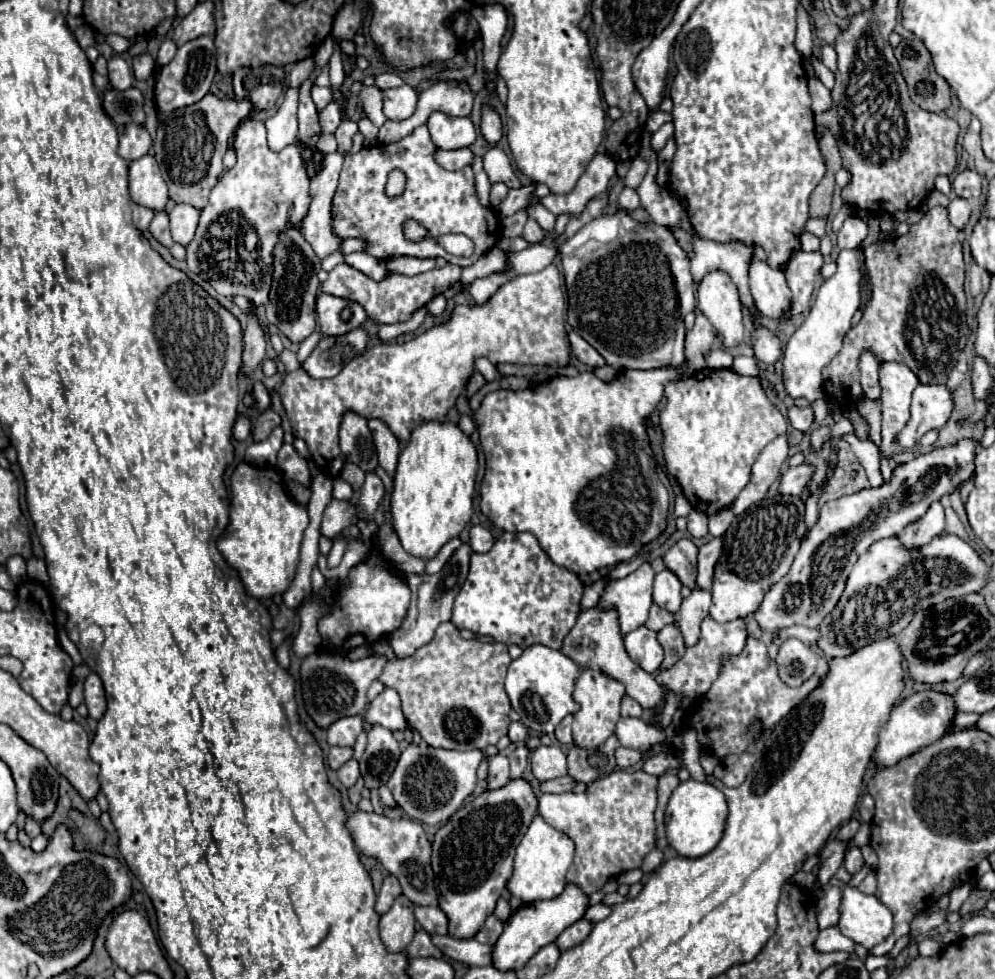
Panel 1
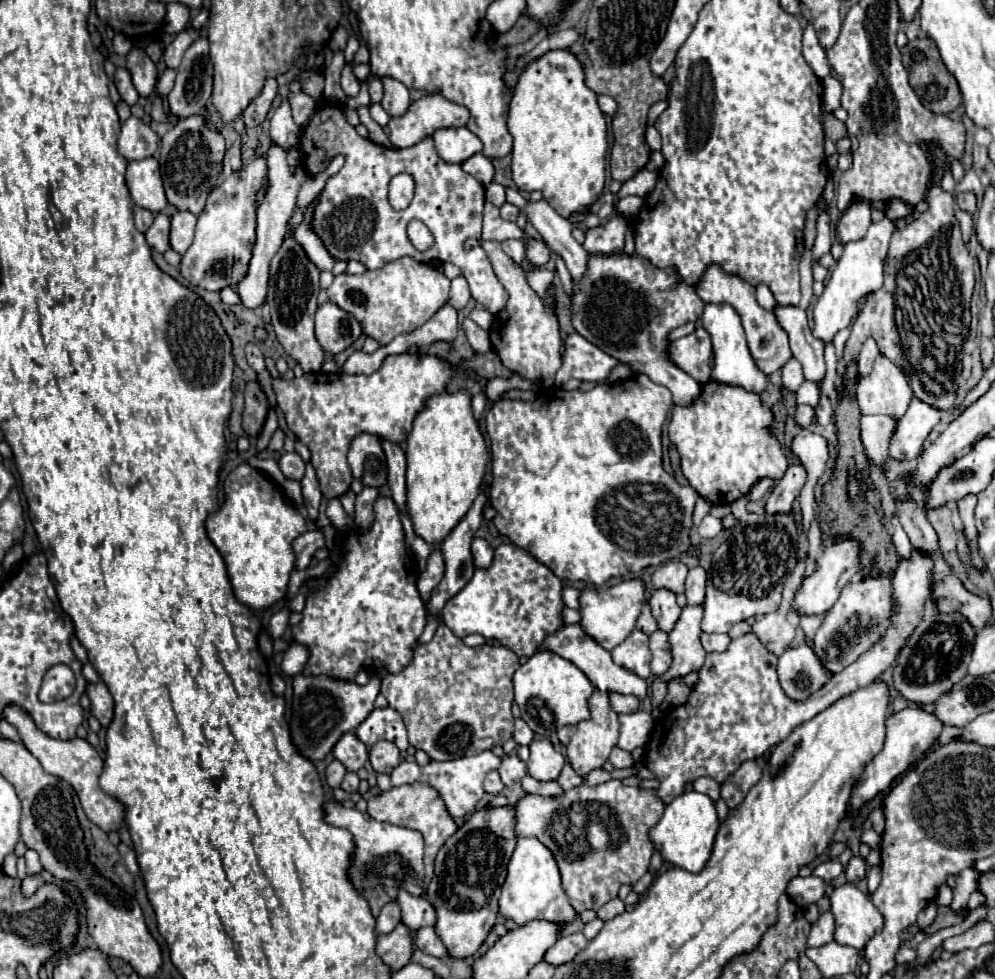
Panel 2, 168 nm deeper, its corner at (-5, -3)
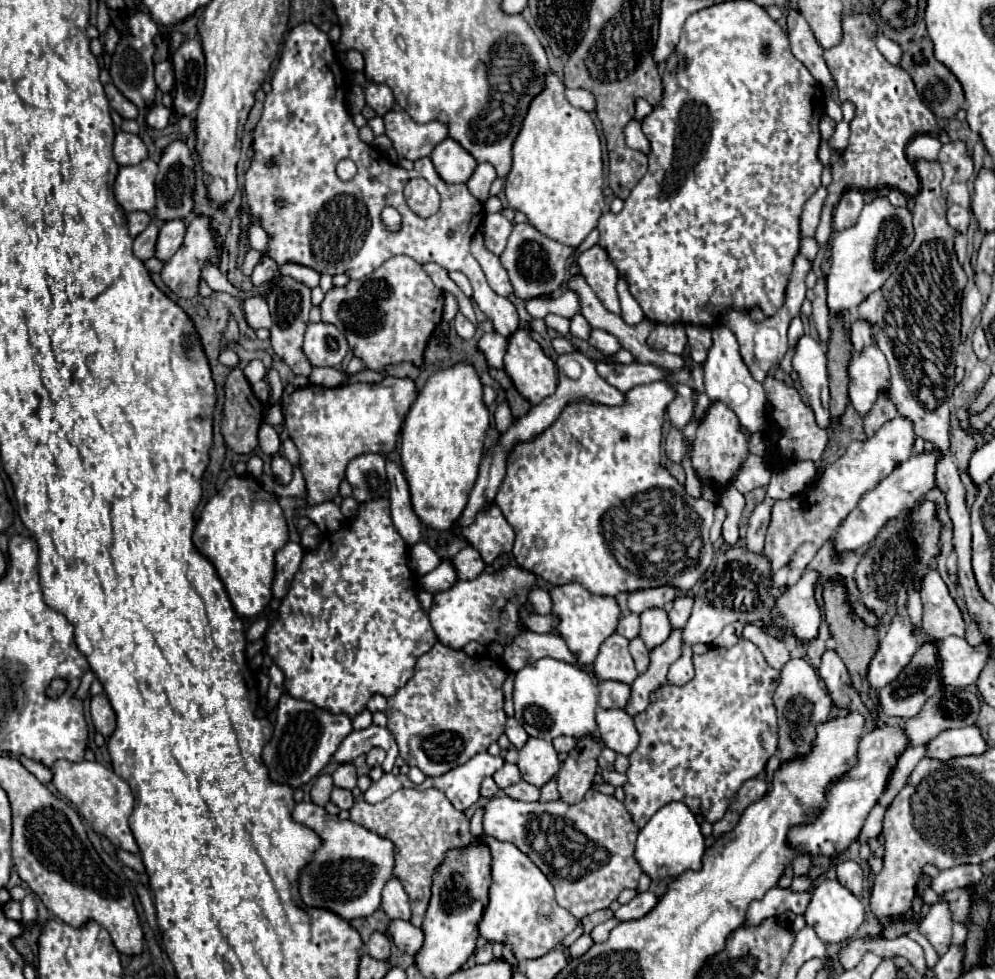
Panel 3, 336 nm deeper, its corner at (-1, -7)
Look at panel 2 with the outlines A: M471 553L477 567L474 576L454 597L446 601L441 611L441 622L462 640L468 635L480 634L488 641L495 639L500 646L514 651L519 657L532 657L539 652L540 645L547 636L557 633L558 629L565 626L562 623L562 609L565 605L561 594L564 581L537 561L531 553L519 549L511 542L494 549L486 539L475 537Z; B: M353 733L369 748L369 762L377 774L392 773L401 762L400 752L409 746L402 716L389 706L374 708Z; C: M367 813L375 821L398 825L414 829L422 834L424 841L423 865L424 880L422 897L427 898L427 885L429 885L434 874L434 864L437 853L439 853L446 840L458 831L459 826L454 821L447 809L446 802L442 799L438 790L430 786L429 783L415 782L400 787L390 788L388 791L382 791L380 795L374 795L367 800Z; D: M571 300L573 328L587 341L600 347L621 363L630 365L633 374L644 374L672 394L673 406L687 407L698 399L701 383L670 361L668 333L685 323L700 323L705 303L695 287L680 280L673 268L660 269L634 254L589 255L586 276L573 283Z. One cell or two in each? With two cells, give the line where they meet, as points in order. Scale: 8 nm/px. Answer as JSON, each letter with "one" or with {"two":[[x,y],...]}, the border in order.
{"A":{"two":[[495,549],[491,563],[486,568],[477,568]]},"B":{"two":[[368,747],[378,740],[387,739],[400,751]]},"C":"one","D":"one"}

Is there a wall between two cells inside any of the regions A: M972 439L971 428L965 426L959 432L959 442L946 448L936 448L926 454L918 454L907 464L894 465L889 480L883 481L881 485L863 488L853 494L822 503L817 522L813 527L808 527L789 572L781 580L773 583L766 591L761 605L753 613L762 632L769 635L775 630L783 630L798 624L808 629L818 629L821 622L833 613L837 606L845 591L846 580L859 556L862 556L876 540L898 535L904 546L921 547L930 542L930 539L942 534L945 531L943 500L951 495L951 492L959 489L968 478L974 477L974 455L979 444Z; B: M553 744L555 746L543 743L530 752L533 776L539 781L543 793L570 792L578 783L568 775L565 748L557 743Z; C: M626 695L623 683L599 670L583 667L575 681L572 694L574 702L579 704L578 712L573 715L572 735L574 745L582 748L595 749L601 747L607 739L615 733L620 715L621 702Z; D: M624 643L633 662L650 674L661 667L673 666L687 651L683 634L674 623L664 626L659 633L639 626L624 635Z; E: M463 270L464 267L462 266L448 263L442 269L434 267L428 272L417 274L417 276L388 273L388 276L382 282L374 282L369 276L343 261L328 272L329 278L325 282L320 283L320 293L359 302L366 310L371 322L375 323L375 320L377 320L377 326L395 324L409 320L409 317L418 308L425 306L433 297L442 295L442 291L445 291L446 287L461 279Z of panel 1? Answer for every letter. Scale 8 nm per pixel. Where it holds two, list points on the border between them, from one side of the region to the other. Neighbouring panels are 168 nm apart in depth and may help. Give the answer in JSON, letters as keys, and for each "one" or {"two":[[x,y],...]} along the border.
{"A":{"two":[[942,500],[935,498],[922,515],[911,521],[897,534]]},"B":{"two":[[567,775],[561,775],[540,783]]},"C":"one","D":{"two":[[658,633],[657,639],[663,650],[662,666]]},"E":"one"}

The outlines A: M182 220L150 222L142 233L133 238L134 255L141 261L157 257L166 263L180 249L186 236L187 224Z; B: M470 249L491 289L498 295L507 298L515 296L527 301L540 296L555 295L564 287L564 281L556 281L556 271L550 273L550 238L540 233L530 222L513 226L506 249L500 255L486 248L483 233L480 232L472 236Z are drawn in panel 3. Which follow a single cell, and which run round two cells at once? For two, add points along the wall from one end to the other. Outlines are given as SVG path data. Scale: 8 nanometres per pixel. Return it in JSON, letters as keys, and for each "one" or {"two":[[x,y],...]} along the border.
{"A":{"two":[[160,223],[155,242],[155,256]]},"B":{"two":[[499,255],[499,261],[505,269],[513,288],[513,295]]}}

